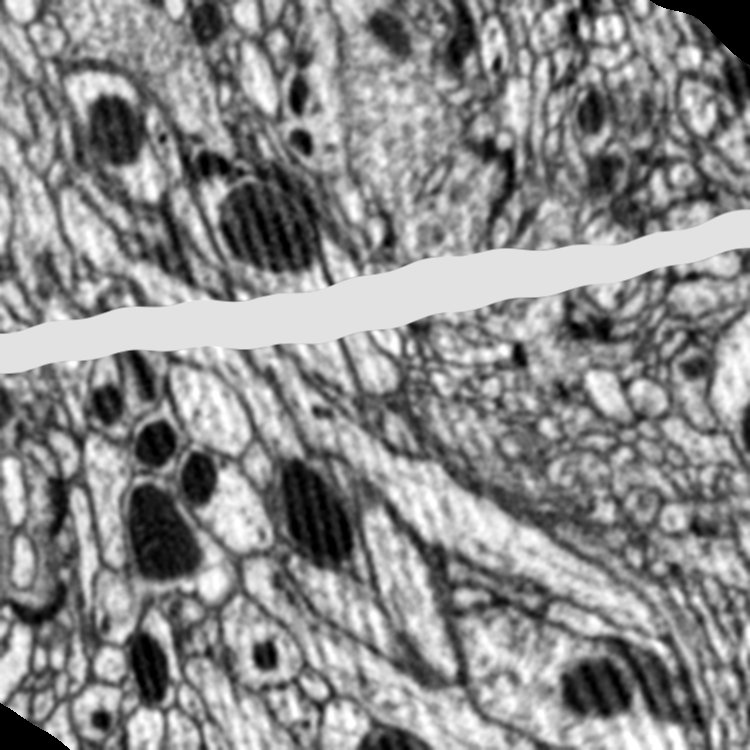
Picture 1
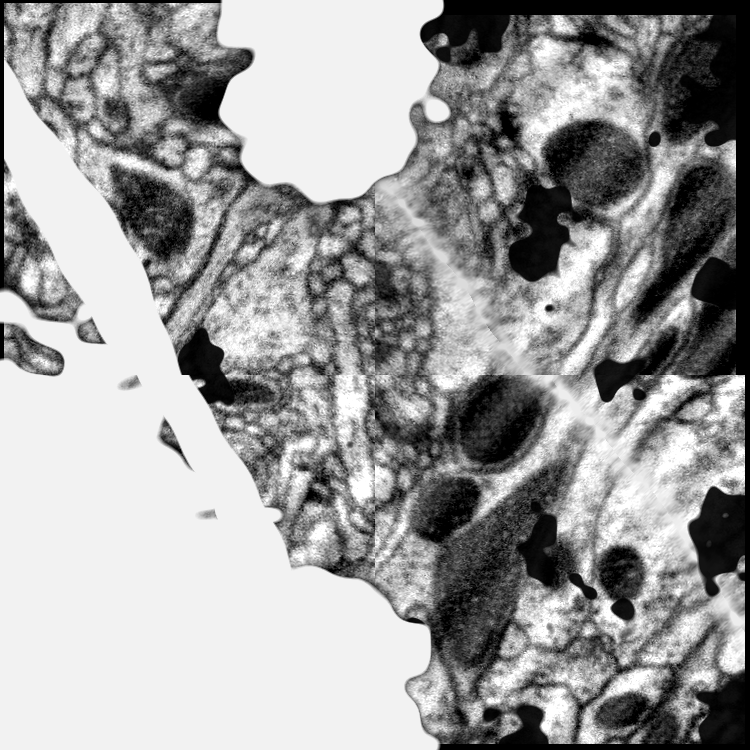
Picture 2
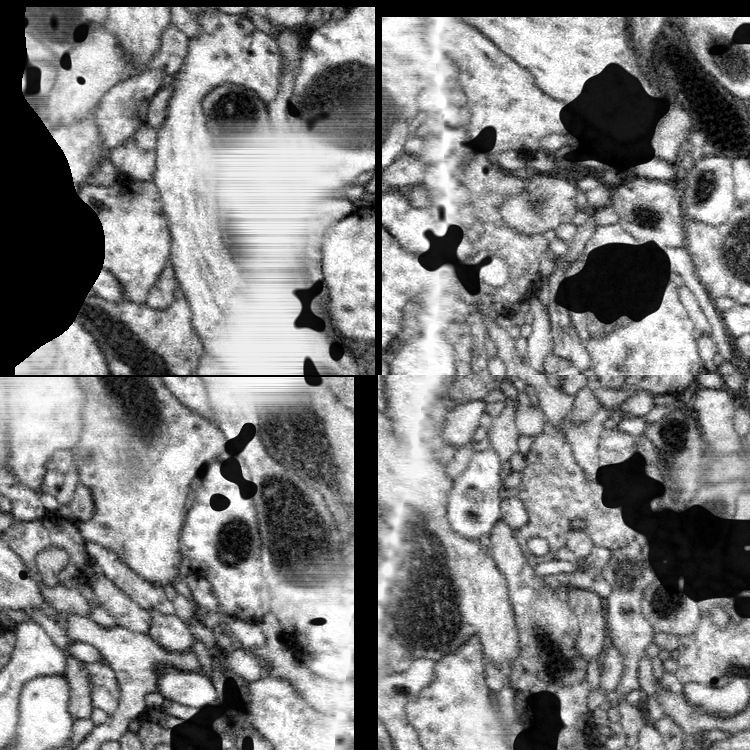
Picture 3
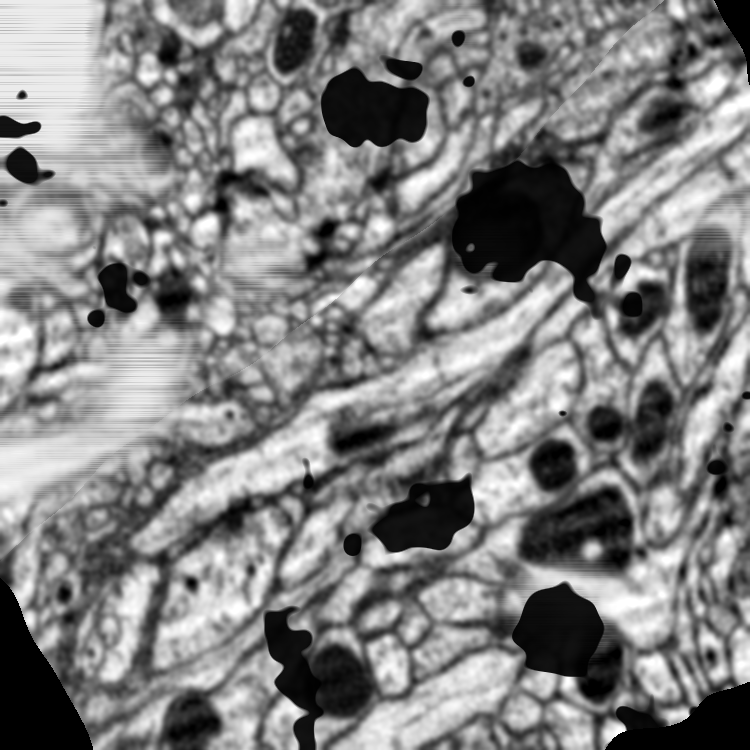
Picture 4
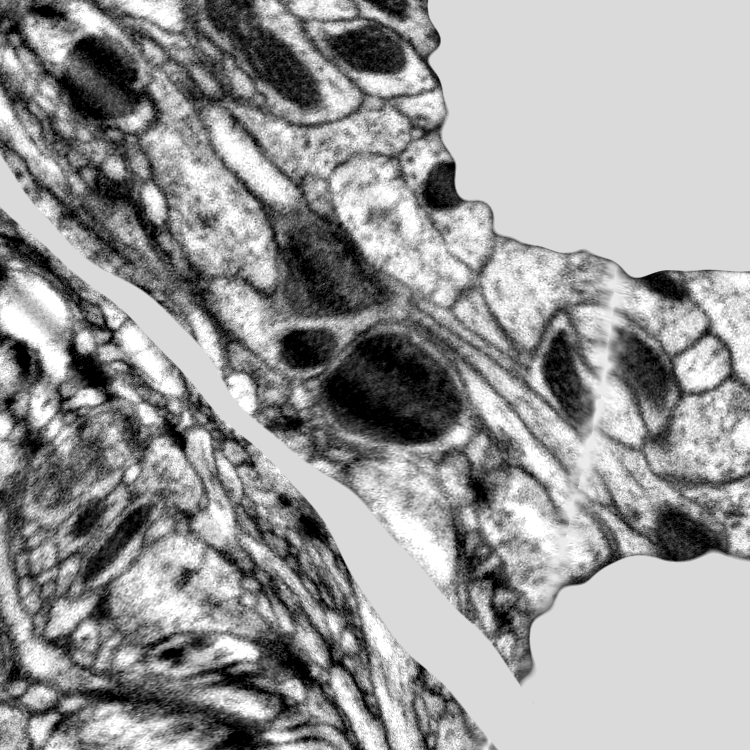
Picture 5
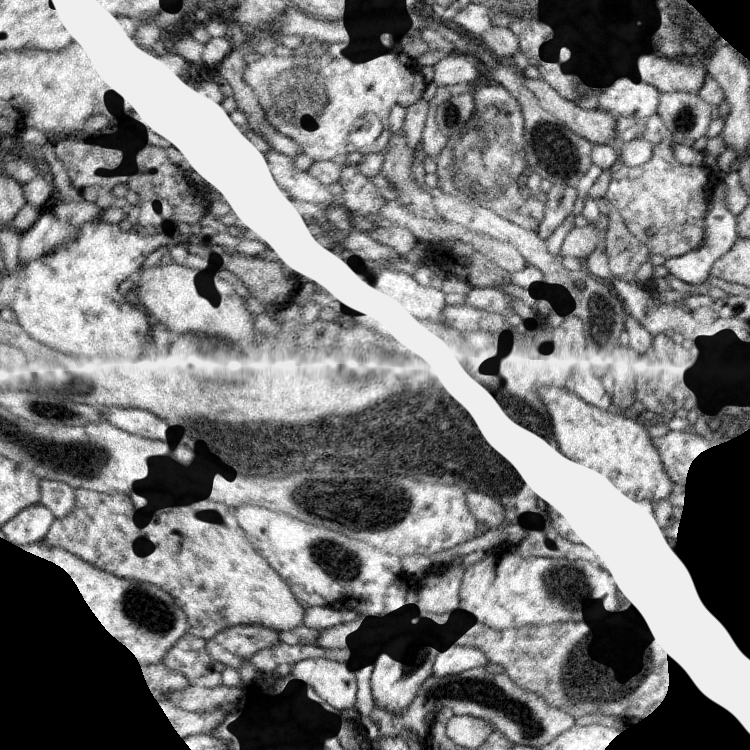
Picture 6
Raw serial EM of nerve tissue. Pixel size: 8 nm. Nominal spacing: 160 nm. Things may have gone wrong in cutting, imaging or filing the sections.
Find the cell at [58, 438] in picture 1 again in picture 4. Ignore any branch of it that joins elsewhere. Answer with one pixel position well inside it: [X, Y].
[592, 542]

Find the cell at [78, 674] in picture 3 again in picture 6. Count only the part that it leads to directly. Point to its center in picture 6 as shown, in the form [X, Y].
[497, 699]

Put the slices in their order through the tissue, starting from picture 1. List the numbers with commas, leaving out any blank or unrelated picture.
1, 4, 5, 2, 6, 3

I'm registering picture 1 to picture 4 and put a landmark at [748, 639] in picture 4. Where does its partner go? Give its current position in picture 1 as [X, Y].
[14, 622]

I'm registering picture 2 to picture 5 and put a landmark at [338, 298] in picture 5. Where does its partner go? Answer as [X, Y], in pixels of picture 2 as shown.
[488, 533]

